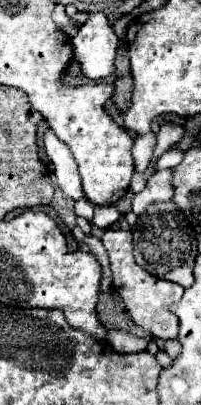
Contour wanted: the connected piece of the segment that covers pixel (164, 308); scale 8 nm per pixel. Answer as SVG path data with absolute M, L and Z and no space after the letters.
M106 230L102 236L102 244L108 250L112 274L114 274L114 288L118 294L124 294L124 306L132 318L134 324L142 326L146 332L150 332L156 338L168 340L176 338L178 334L178 318L170 312L170 306L182 298L184 288L150 276L146 270L142 270L132 256L132 234L128 230Z

